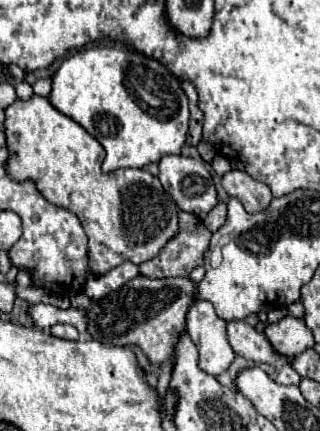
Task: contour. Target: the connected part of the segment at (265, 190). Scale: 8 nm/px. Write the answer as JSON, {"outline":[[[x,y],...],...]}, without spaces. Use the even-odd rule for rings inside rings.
{"outline":[[[229,171],[221,177],[221,185],[230,197],[237,197],[248,213],[257,213],[263,211],[273,195],[269,191],[269,187],[257,179],[253,179],[251,175],[247,175],[245,171]]]}

